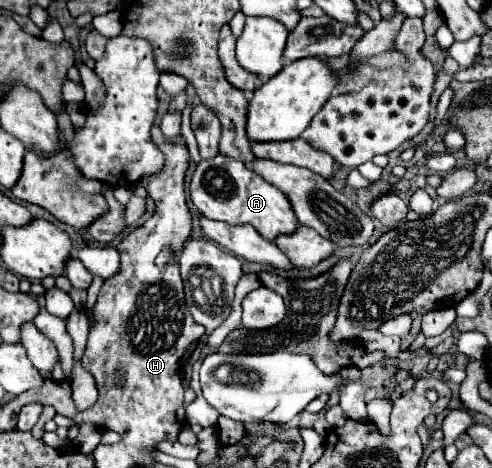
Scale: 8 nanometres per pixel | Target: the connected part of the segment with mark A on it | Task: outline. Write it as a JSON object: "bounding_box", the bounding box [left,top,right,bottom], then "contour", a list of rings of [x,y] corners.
{"bounding_box":[190,154,300,240],"contour":[[[218,154],[212,160],[204,160],[196,166],[190,182],[190,198],[202,216],[210,220],[220,220],[232,226],[250,224],[266,240],[274,240],[280,234],[292,234],[300,226],[292,204],[282,190],[268,184],[256,172],[248,170],[242,162]]]}

